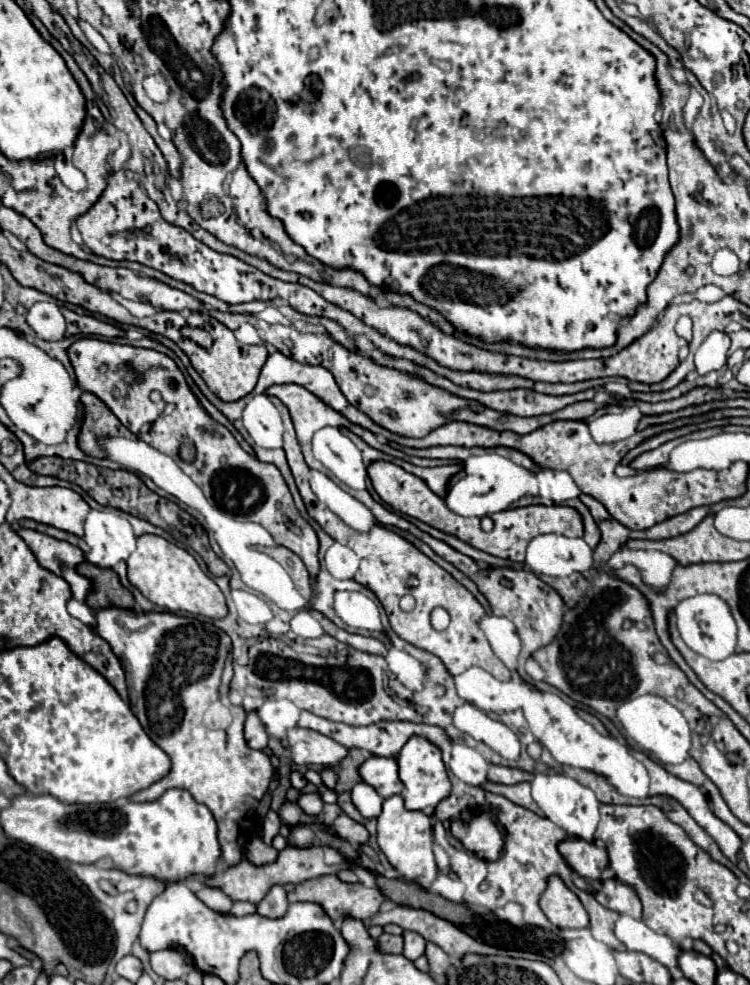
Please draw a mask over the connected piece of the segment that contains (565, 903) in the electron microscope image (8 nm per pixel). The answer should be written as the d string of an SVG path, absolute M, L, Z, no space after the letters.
M551 876L541 896L541 910L559 928L585 928L589 916L579 898L563 884L559 876Z

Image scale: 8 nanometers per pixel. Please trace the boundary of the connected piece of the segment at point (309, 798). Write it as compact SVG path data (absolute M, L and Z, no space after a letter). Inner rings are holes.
M311 792L311 794L303 794L297 804L303 808L305 814L311 814L311 816L317 816L321 810L323 810L323 800L321 800L321 794L319 792Z

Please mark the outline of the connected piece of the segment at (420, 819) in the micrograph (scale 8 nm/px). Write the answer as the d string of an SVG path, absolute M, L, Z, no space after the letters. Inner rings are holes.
M389 796L383 800L383 812L377 818L377 844L381 852L387 856L389 864L409 880L417 882L419 886L429 888L437 878L437 864L431 848L433 846L431 818L419 810L407 810L403 806L401 796Z

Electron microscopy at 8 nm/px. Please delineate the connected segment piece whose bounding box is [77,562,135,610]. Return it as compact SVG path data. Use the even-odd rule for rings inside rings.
M83 562L77 566L77 572L91 580L93 588L87 594L87 606L91 610L107 608L107 606L119 606L119 608L133 608L135 600L127 588L121 586L117 574L113 570L105 570L99 566L93 566L89 562Z

